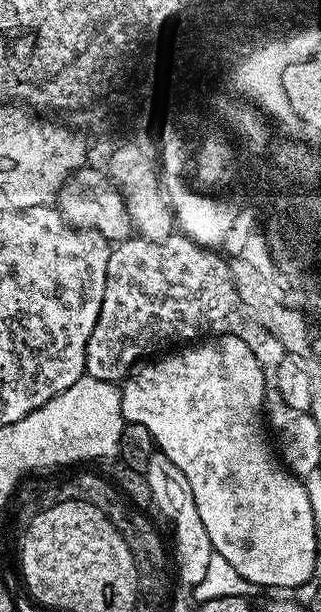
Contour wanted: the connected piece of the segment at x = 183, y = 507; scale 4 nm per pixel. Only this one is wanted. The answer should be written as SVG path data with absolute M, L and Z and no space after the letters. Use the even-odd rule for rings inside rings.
M160 452L148 460L148 468L144 475L146 486L150 489L150 498L154 506L174 525L174 546L172 542L172 566L176 571L176 578L191 588L199 584L207 571L208 560L215 554L212 544L208 540L208 532L204 532L204 523L200 520L200 512L196 508L196 500L192 496L192 487L188 485L188 476L168 460Z

